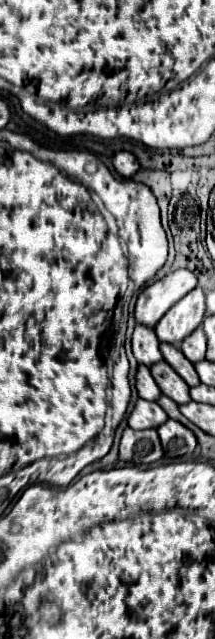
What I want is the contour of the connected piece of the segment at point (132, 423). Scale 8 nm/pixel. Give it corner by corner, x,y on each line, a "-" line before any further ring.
139,399
129,415
129,427
135,431
141,429
157,429
159,425
163,425
167,421
167,413
153,401
143,401

